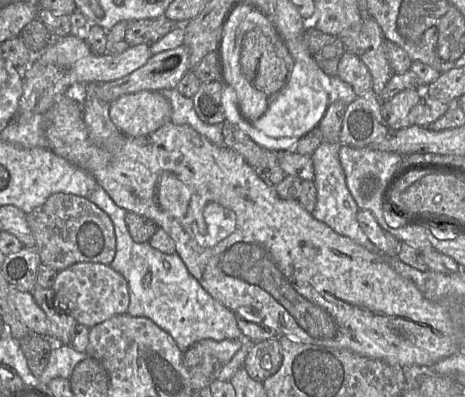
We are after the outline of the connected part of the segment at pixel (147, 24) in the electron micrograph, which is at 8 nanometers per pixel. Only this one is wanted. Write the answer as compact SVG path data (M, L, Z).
M165 16L128 22L124 40L129 46L152 45L179 24Z

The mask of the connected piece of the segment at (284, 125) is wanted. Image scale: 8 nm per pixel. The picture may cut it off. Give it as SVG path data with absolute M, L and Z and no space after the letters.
M300 59L300 62L296 63L296 65L294 63L291 78L285 88L275 99L270 101L267 111L253 123L256 129L272 138L293 137L299 139L313 128L319 126L329 105L329 95L318 80L317 64L313 59L311 60L314 64L306 64L303 59Z

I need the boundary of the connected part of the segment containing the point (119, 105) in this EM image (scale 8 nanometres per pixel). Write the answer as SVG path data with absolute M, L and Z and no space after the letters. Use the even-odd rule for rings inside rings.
M140 91L110 103L109 114L126 137L149 135L171 120L171 105L158 91Z

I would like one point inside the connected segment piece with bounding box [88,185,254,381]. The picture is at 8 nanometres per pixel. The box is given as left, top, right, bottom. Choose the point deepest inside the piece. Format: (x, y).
(161, 289)

